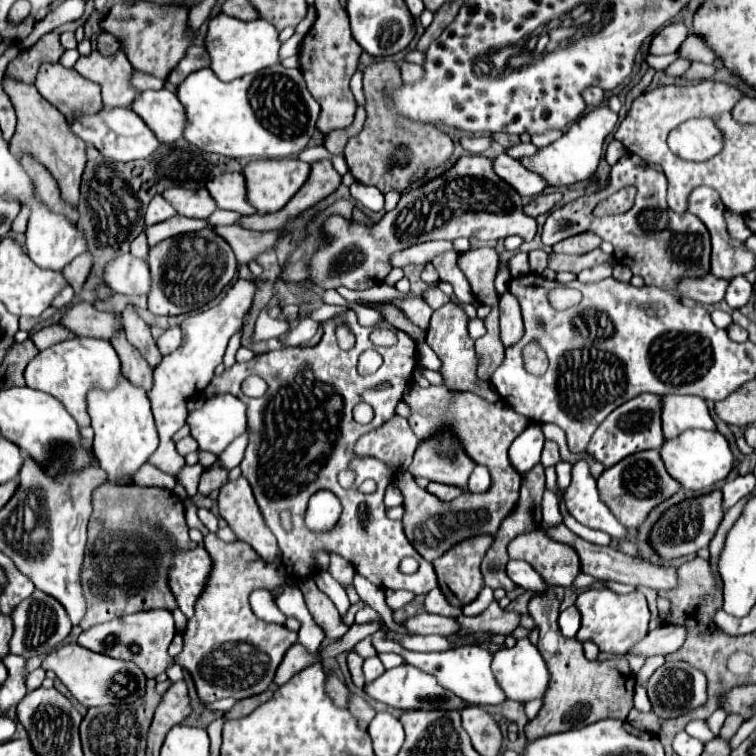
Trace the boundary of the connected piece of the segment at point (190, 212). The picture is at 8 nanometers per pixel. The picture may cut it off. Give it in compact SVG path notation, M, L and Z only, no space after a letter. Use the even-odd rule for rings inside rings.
M173 187L173 189L167 189L163 193L163 197L177 209L179 215L185 215L185 217L205 219L217 209L217 205L207 189L191 191L191 189Z

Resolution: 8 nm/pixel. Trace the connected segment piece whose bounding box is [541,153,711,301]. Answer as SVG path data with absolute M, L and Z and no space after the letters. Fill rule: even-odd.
M627 153L617 161L617 165L611 167L611 173L607 177L607 183L591 193L583 195L553 213L549 213L545 225L543 225L543 243L553 247L555 243L579 235L579 233L595 233L603 241L609 241L615 251L615 259L629 267L633 275L641 275L645 285L655 285L663 291L667 291L671 297L681 301L681 293L677 285L687 279L687 277L705 277L711 273L711 245L709 245L709 231L707 227L693 217L691 213L677 215L667 207L667 177L661 171L651 169L641 157ZM635 185L637 187L637 197L635 205L621 215L607 215L607 217L595 217L593 209L595 205L611 195L613 191Z

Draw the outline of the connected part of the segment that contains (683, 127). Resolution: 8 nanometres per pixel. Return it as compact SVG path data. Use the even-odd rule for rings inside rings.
M691 119L673 129L667 138L671 151L681 159L706 161L721 151L721 131L709 119Z

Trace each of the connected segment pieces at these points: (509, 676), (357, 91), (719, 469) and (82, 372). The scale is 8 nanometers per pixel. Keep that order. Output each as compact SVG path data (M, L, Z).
M519 639L517 645L511 649L507 647L499 649L493 659L493 671L495 671L497 681L501 681L501 687L505 689L507 699L515 699L521 703L543 699L549 689L549 681L551 681L551 673L547 669L543 655L537 651L537 647L529 639Z
M356 71L350 80L350 88L358 105L364 107L365 97L363 93L362 71Z
M689 429L681 433L681 437L665 441L665 445L661 447L661 457L671 477L691 491L699 491L715 485L717 481L723 481L735 465L735 457L729 449L727 439L719 431L701 431L701 429Z
M75 337L69 341L61 341L45 351L39 351L39 355L27 365L25 369L25 381L29 387L45 391L53 397L57 397L69 413L77 419L81 427L89 427L91 419L87 413L87 393L93 387L99 389L115 389L121 373L121 359L113 345L105 339L91 339L91 337Z

